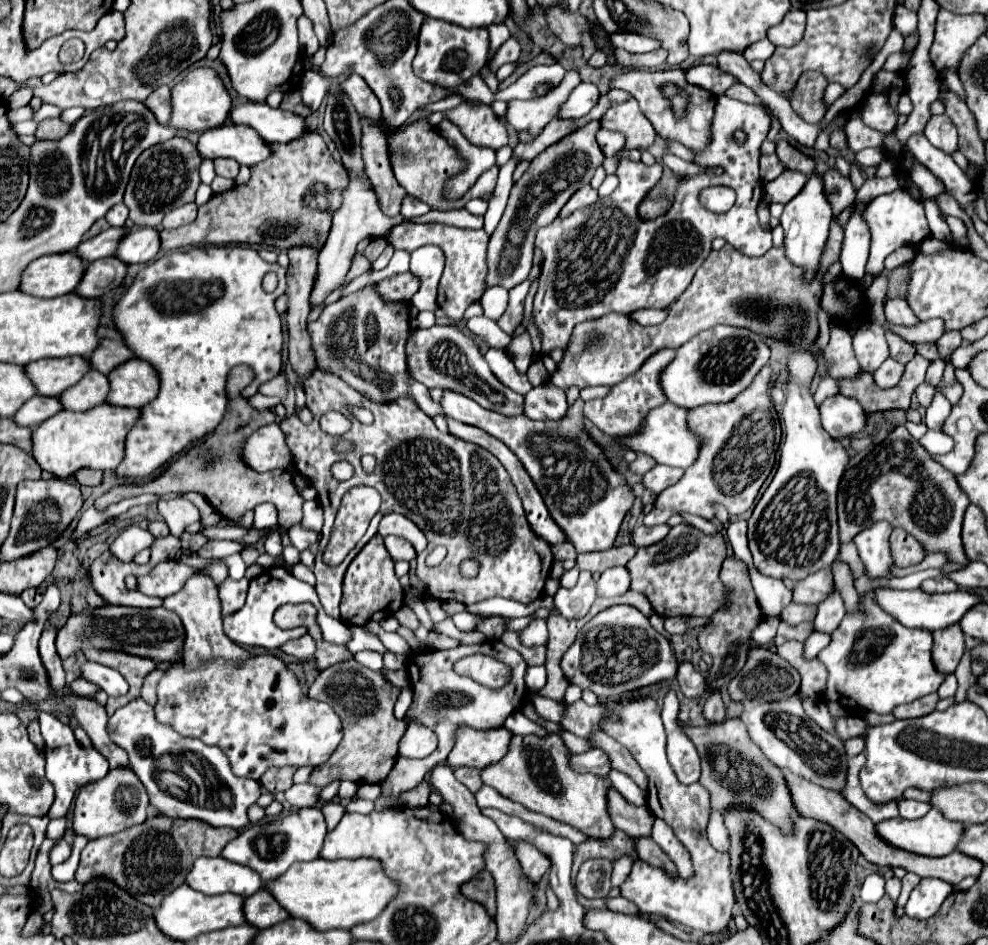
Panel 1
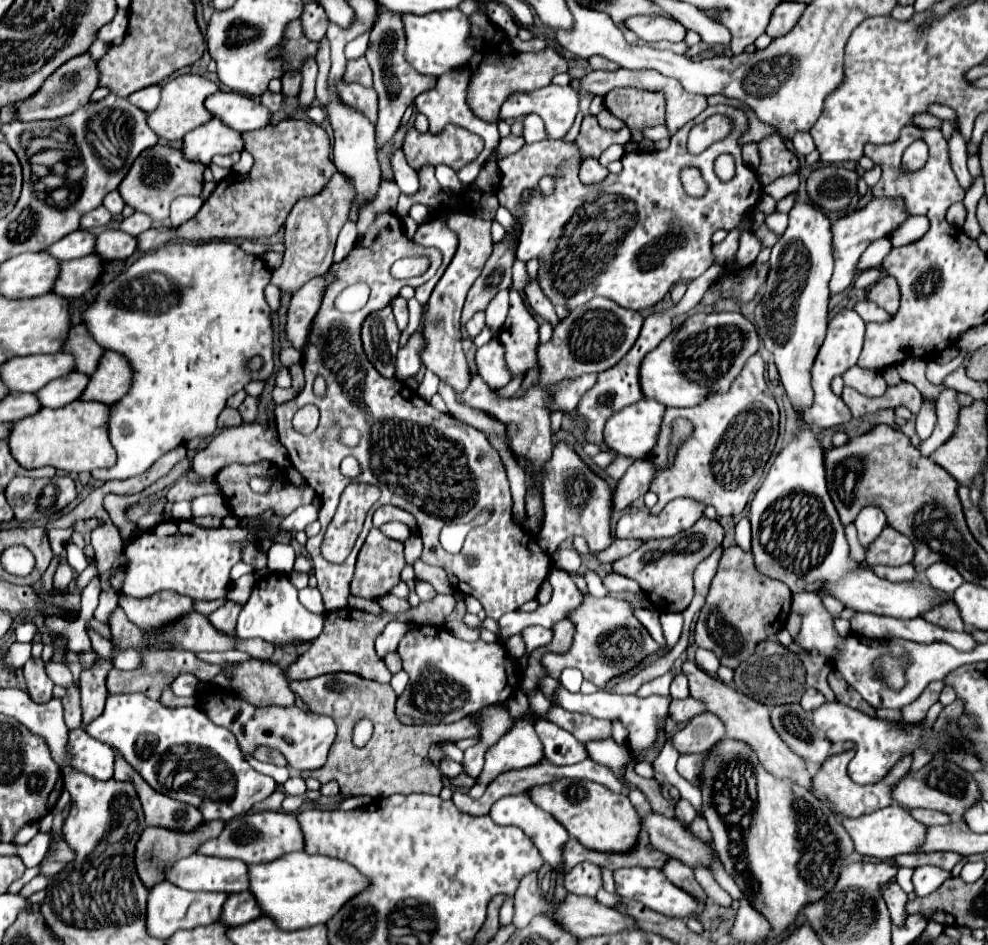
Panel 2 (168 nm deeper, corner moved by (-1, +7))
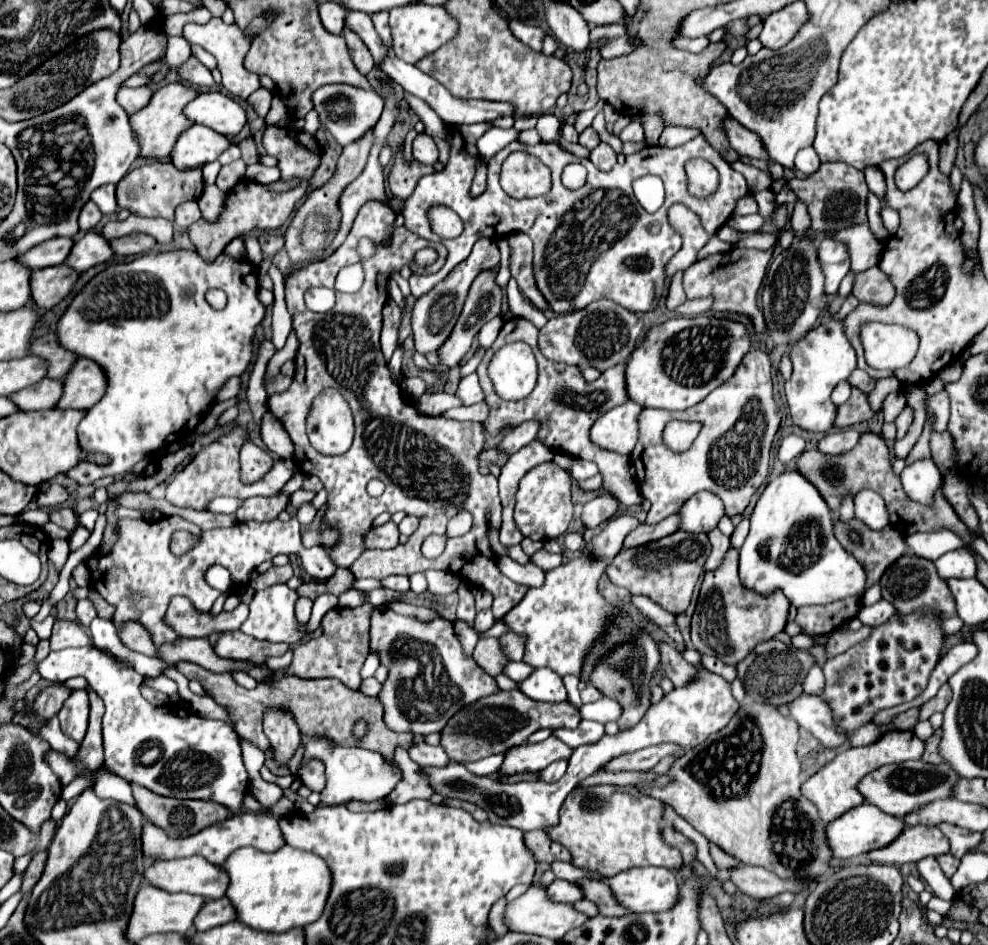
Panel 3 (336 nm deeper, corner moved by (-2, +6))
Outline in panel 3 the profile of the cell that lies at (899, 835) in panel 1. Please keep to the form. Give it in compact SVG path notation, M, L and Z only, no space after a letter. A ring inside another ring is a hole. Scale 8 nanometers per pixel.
M865 802L853 810L845 812L831 824L827 824L827 836L829 836L829 846L833 848L835 858L855 858L855 856L869 854L871 850L889 846L893 840L897 840L897 836L901 836L905 826L907 824L903 818L881 812L877 806Z

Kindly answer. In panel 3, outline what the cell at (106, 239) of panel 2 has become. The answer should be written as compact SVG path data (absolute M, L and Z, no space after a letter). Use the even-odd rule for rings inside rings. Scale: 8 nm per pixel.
M87 232L81 240L75 242L69 254L69 260L65 260L65 264L69 264L71 268L77 268L79 272L85 272L95 264L111 260L113 256L115 252L103 234Z

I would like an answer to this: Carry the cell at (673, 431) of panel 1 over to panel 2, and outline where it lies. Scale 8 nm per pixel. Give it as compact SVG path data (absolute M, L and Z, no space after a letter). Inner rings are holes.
M640 399L616 411L606 421L604 443L624 457L644 459L656 445L664 411L666 407L654 399Z

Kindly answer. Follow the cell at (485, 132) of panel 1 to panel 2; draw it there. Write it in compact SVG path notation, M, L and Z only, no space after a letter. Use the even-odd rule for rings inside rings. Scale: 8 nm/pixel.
M482 11L472 13L468 19L472 27L472 47L476 47L476 55L468 61L470 83L468 83L466 103L470 105L476 117L484 121L498 121L498 109L508 95L516 91L531 92L546 87L550 85L554 75L568 71L566 59L550 47L542 53L514 51L506 33L498 25L494 25Z

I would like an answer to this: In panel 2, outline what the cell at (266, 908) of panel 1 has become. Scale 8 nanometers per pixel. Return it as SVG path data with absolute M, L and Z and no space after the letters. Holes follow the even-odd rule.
M242 891L228 895L224 903L224 911L220 913L220 923L232 927L232 925L248 923L256 917L260 917L260 907L256 907L256 901L252 899L250 891Z

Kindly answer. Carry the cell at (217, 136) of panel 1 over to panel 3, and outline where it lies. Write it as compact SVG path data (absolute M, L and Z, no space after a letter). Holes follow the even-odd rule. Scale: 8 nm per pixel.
M195 124L179 136L171 152L171 162L181 170L201 168L207 162L217 160L221 152L225 152L229 146L231 146L231 140L227 136L203 124Z

